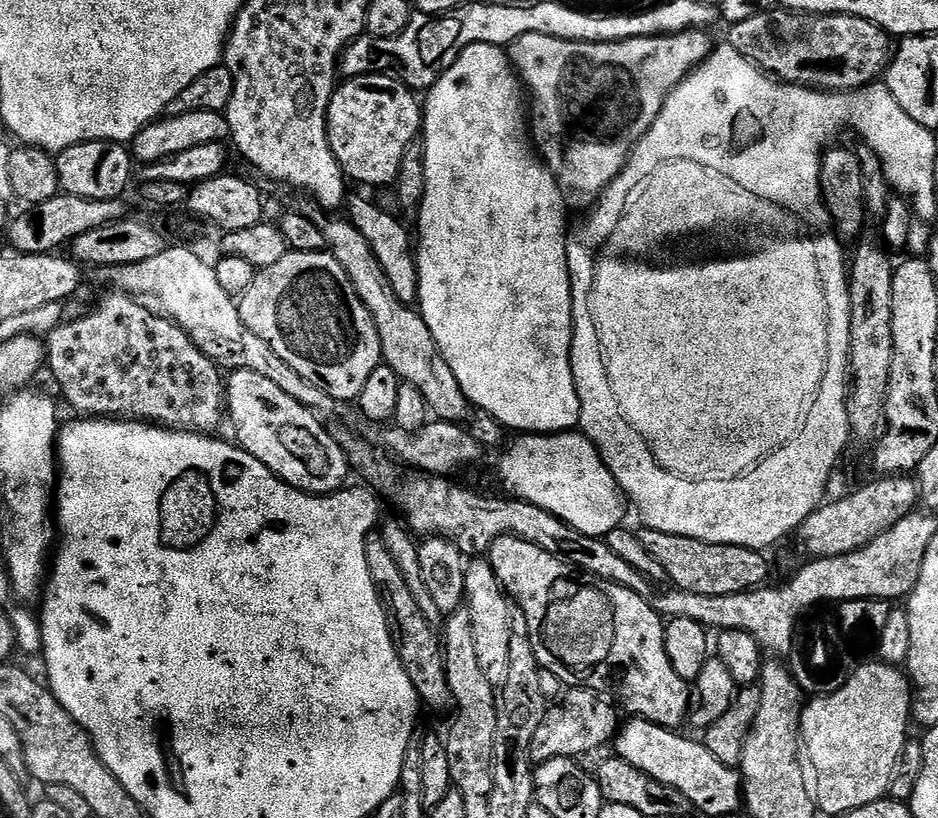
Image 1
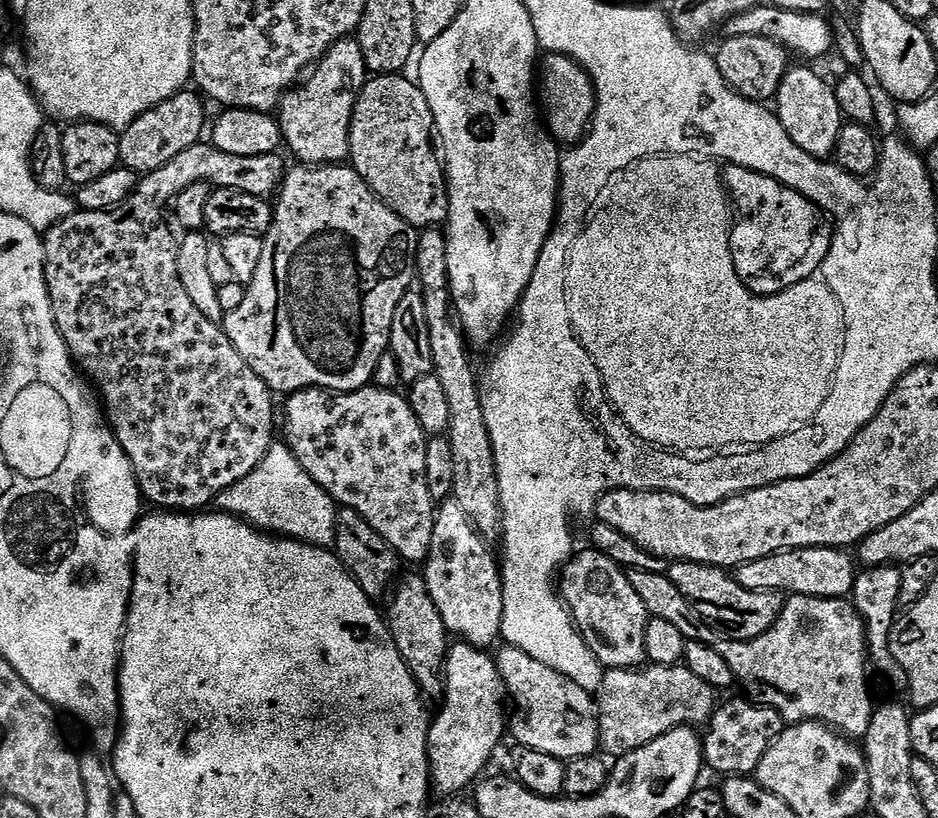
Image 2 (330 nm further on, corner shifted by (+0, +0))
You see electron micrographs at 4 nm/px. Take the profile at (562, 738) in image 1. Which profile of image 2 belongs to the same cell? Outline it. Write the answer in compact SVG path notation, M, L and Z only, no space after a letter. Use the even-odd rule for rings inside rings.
M653 664L641 668L609 668L604 673L600 688L594 693L596 714L600 718L600 748L609 757L619 758L654 742L654 738L662 738L662 734L675 728L707 725L718 707L716 696L717 689L702 682L702 678L683 666L667 668Z

